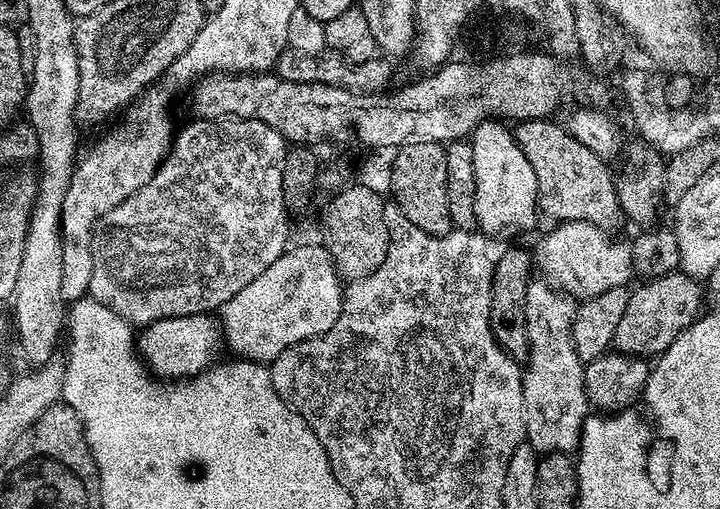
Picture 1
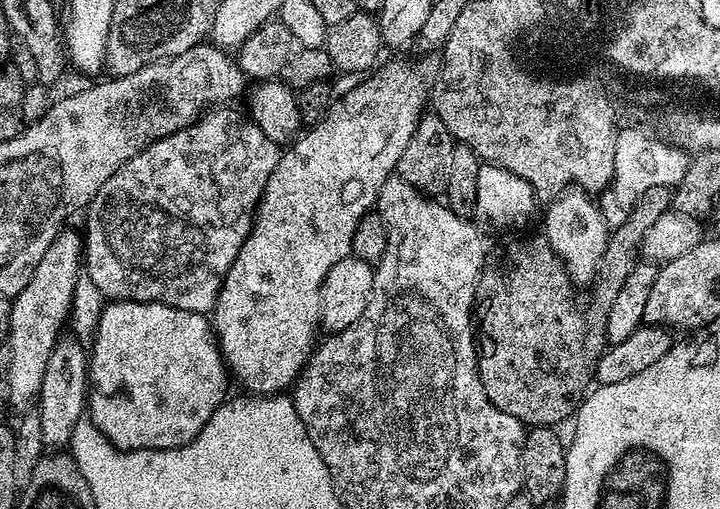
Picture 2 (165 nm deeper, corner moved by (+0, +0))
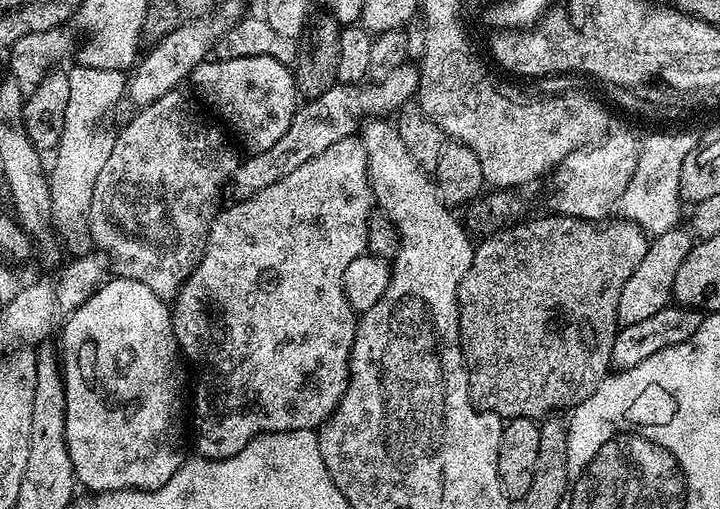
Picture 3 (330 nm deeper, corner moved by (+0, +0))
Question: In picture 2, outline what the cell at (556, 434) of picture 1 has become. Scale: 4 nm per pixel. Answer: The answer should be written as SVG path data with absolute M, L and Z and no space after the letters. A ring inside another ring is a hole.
M565 190L547 205L542 234L548 239L552 253L563 262L569 277L577 285L593 283L600 259L608 249L610 224L604 221L600 208L593 197L583 190ZM580 283L580 284L579 284Z

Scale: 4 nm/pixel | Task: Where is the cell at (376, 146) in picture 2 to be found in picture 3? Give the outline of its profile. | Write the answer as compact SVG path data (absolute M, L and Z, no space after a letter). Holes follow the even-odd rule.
M355 135L342 138L334 142L334 146L322 150L318 158L302 162L298 170L291 171L284 178L278 178L274 186L266 186L266 190L255 192L253 196L240 198L235 202L237 204L230 205L225 212L215 213L217 216L211 221L202 255L195 261L192 273L174 297L172 325L176 330L176 340L180 343L181 353L189 361L192 359L194 363L208 368L210 375L221 380L214 381L201 394L200 405L196 408L196 428L200 431L200 437L196 440L196 448L200 452L197 453L209 460L225 460L238 454L238 450L242 450L254 437L261 436L263 432L319 429L324 421L330 419L332 411L338 406L344 391L348 388L348 362L352 358L358 313L353 310L346 296L344 275L346 266L350 266L354 258L365 255L368 247L368 221L374 212L372 184L368 180L368 154L364 149L364 141Z

